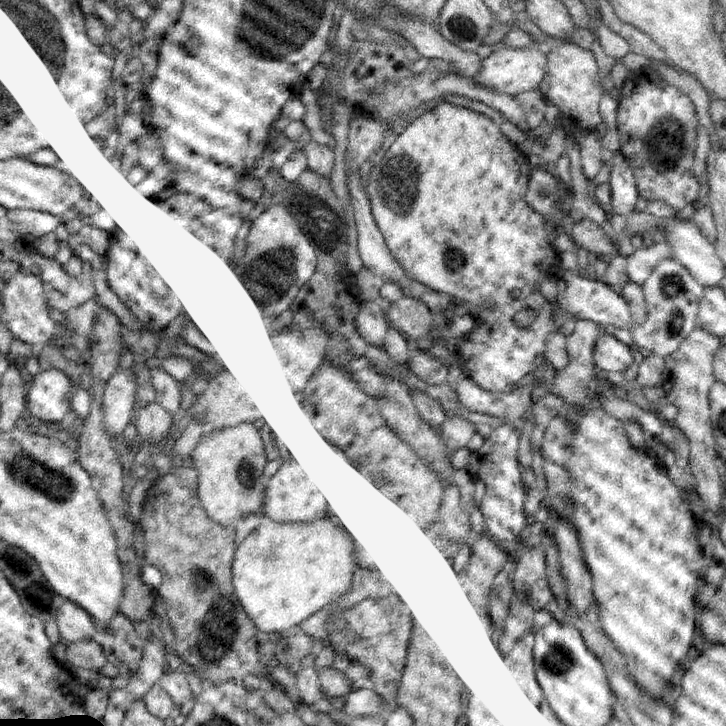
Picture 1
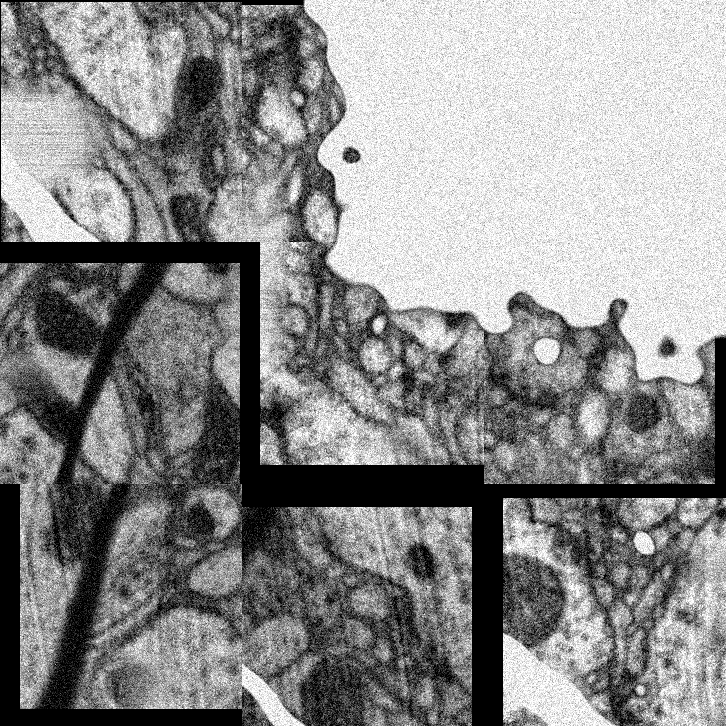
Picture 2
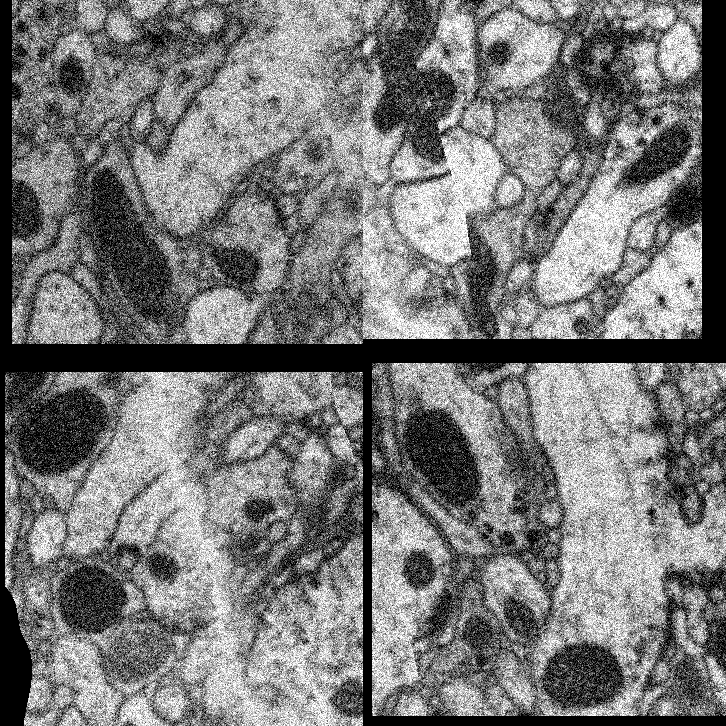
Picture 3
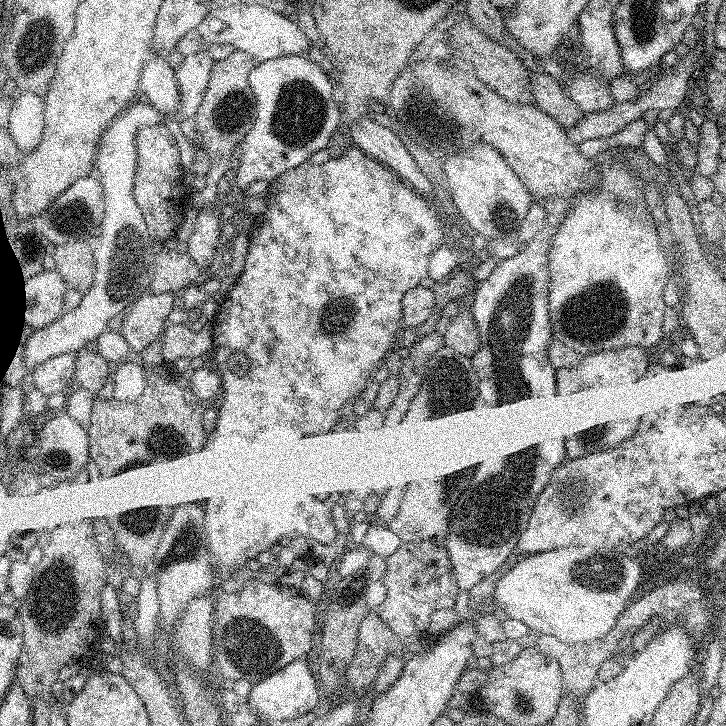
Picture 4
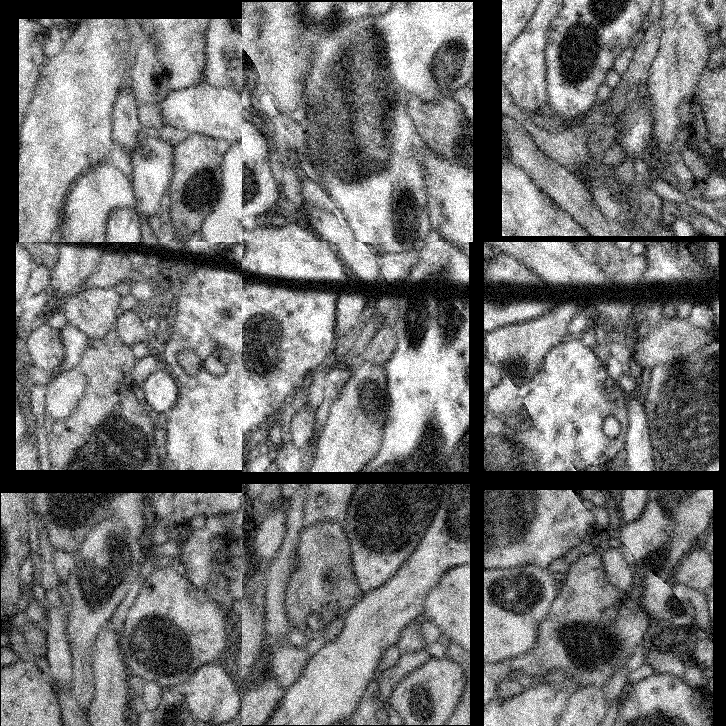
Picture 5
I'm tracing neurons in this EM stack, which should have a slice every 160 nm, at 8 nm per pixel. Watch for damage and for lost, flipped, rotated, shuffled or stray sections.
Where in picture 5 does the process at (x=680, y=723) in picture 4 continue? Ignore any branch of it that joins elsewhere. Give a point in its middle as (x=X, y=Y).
(x=588, y=708)

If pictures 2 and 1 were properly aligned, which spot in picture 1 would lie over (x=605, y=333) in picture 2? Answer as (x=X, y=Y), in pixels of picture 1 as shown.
(x=637, y=78)

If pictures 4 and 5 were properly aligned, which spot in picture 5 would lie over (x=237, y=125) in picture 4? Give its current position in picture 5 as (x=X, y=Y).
(x=205, y=205)

